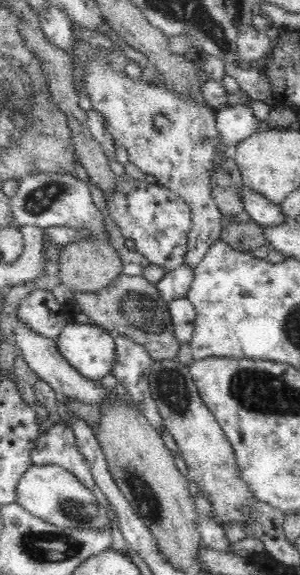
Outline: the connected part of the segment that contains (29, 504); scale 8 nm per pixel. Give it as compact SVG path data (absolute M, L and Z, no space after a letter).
M33 464L19 478L16 502L35 517L60 528L101 529L111 526L107 509L97 502L91 489L85 487L70 471L58 465Z

